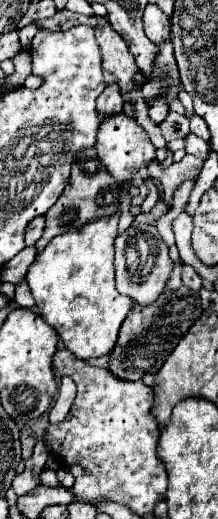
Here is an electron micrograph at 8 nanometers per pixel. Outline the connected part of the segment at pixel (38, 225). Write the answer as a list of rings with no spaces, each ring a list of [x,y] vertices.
[[[45,215],[35,217],[35,219],[29,223],[29,227],[27,227],[25,243],[27,243],[27,245],[33,245],[33,243],[43,235],[43,229],[45,229]]]

